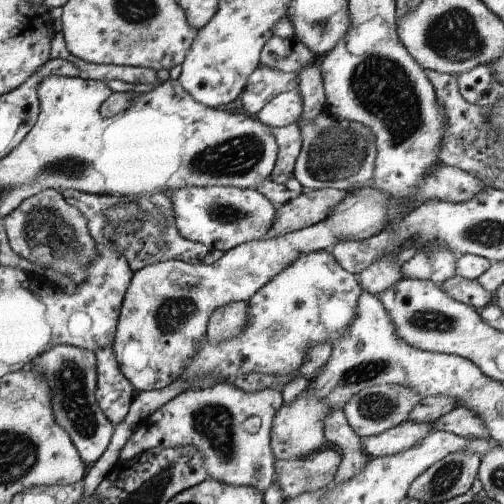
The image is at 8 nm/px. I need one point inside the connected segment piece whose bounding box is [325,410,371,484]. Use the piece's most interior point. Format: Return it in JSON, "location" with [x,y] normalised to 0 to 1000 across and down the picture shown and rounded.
{"location":[671,853]}

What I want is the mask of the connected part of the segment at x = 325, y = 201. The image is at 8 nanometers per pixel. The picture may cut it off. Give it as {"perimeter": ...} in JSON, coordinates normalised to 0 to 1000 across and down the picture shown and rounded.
{"perimeter":[[[657,373],[597,383],[577,401],[552,413],[548,442],[542,444],[536,470],[569,468],[635,442],[690,383]]]}

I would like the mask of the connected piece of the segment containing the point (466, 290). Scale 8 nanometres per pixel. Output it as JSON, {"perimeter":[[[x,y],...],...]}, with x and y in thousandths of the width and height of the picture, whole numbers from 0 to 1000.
{"perimeter":[[[899,546],[871,569],[899,589],[899,595],[933,605],[944,615],[956,613],[978,597],[980,581],[954,571],[944,556],[923,556],[923,552]]]}

